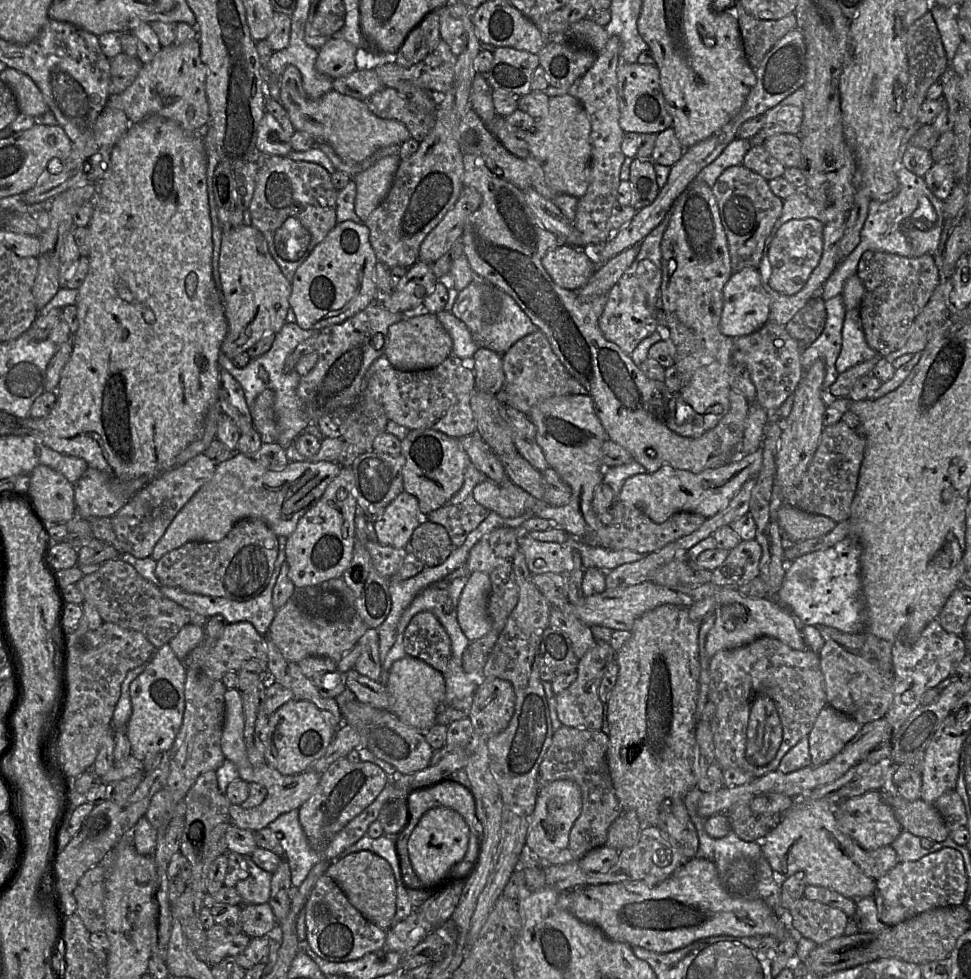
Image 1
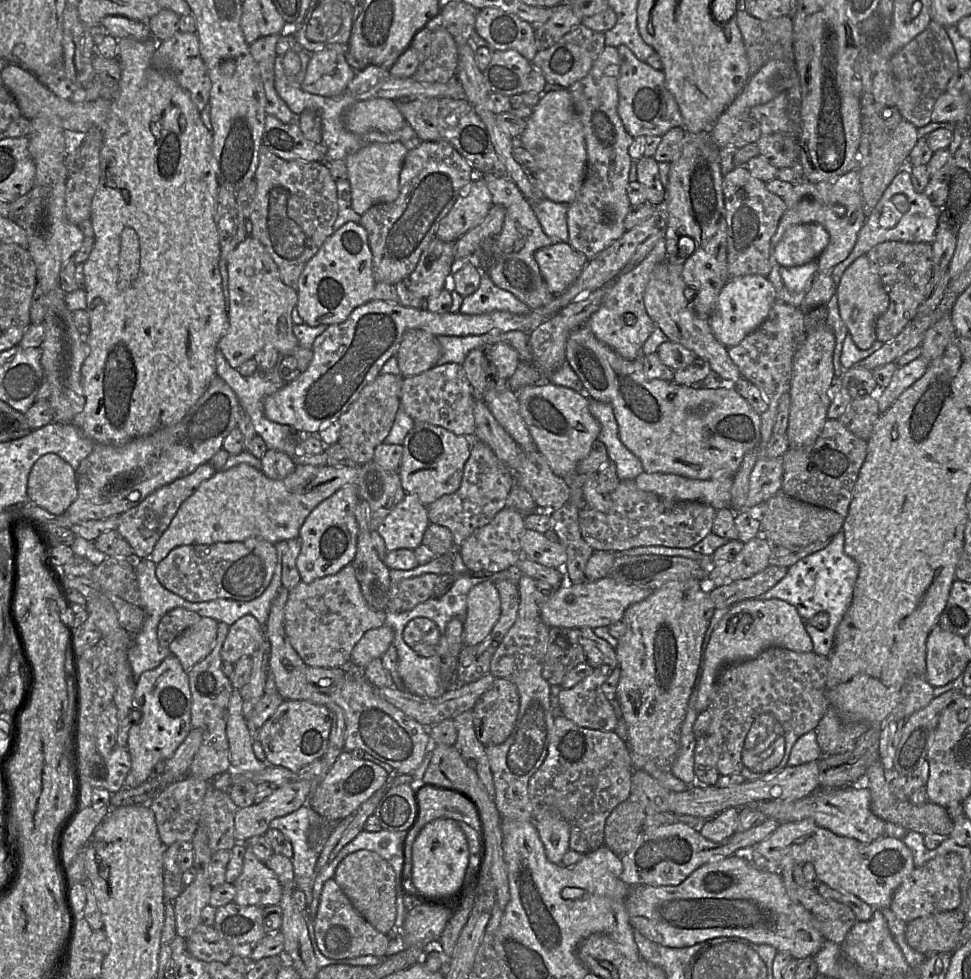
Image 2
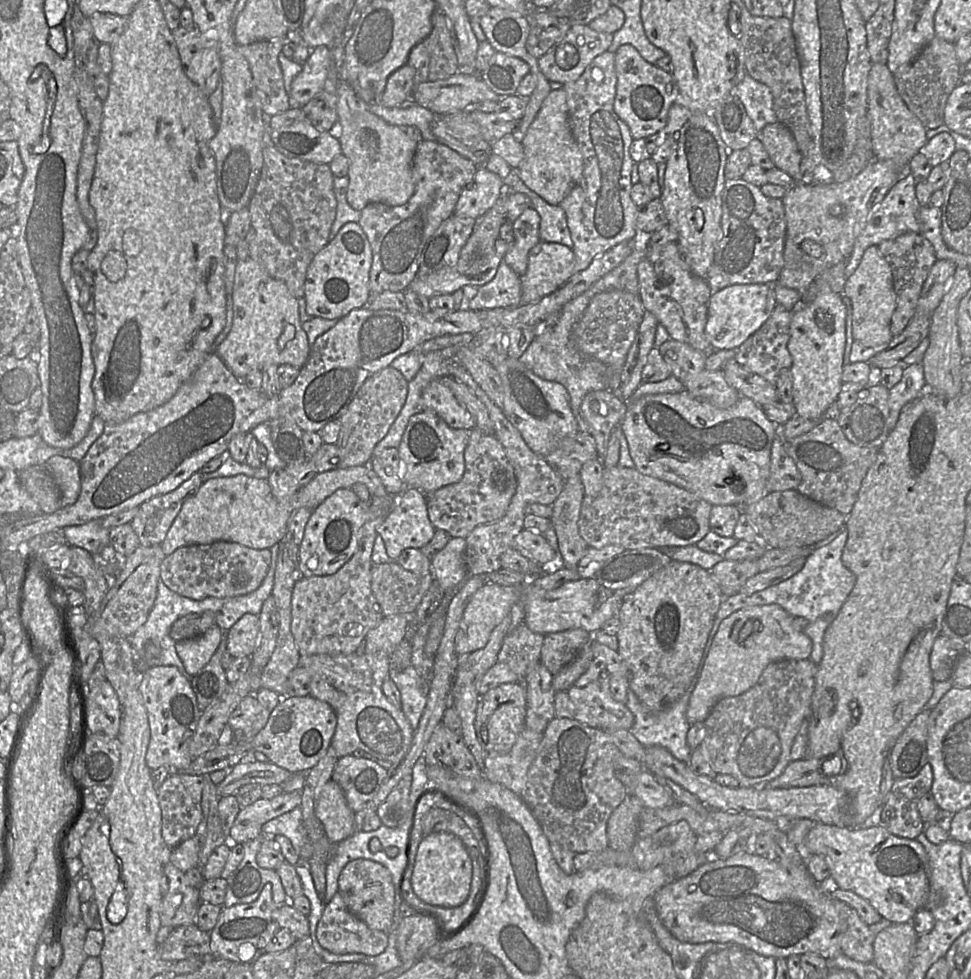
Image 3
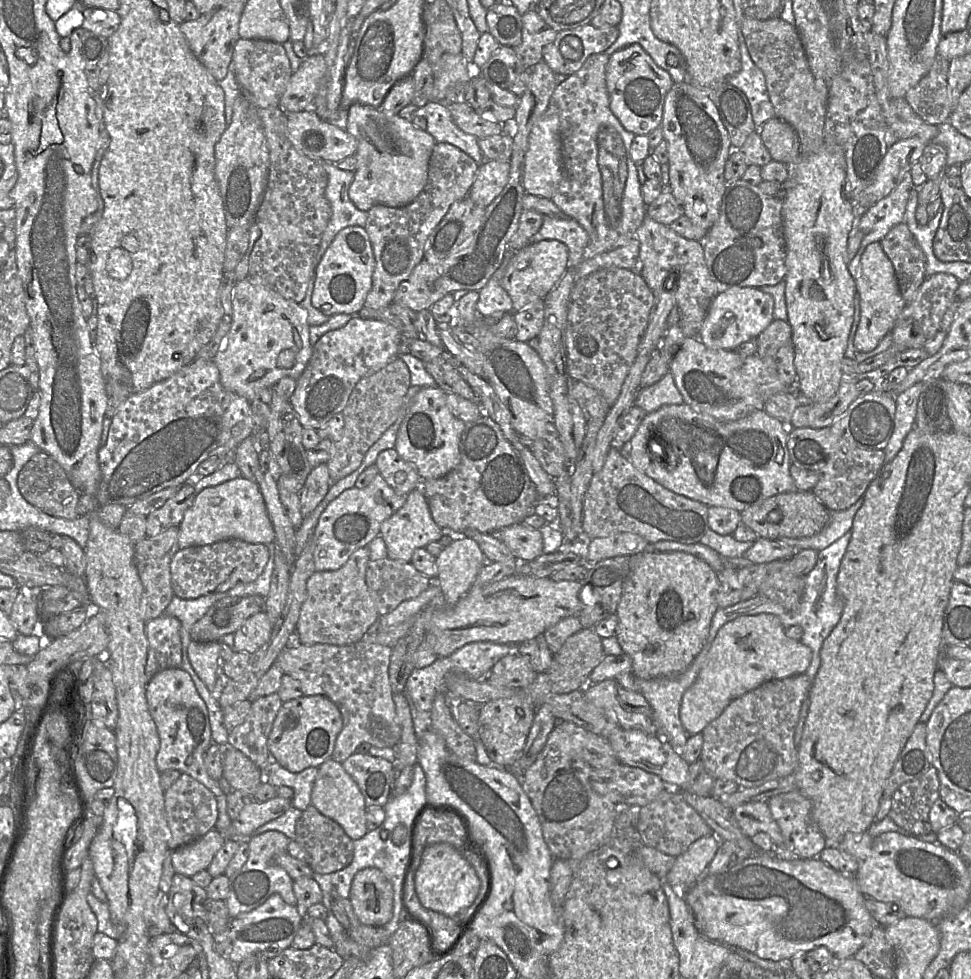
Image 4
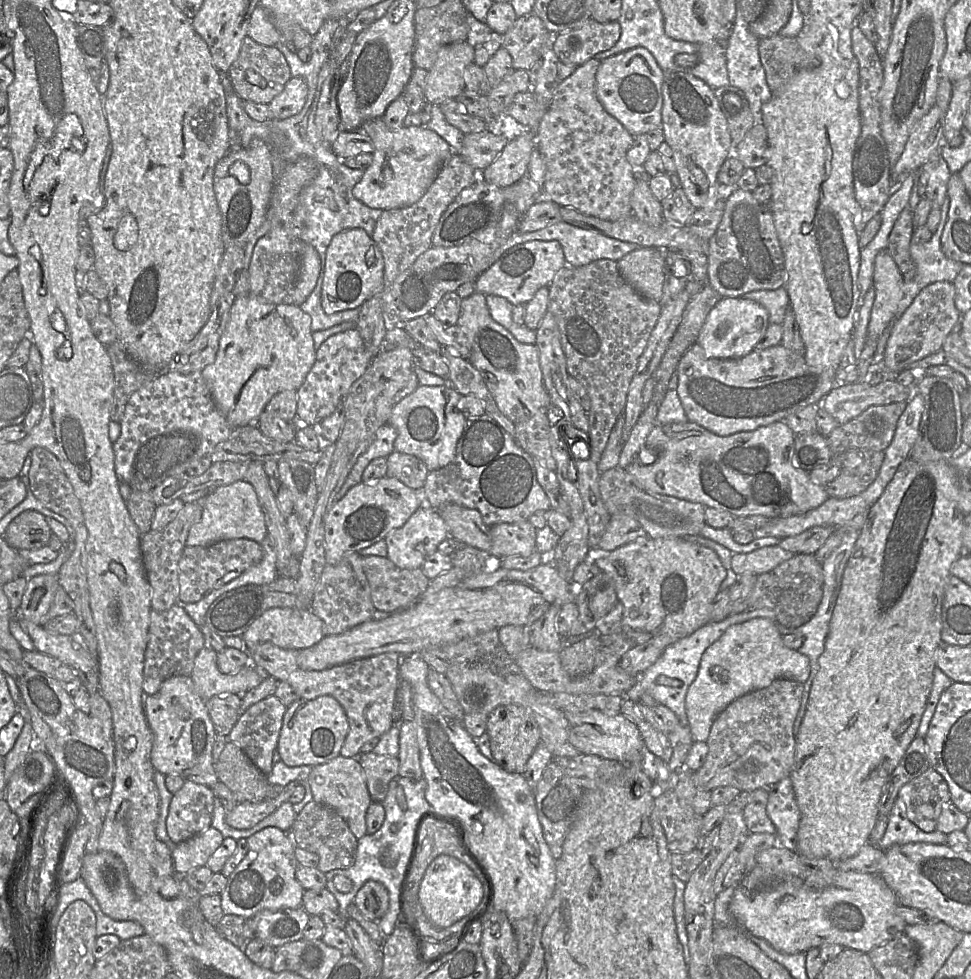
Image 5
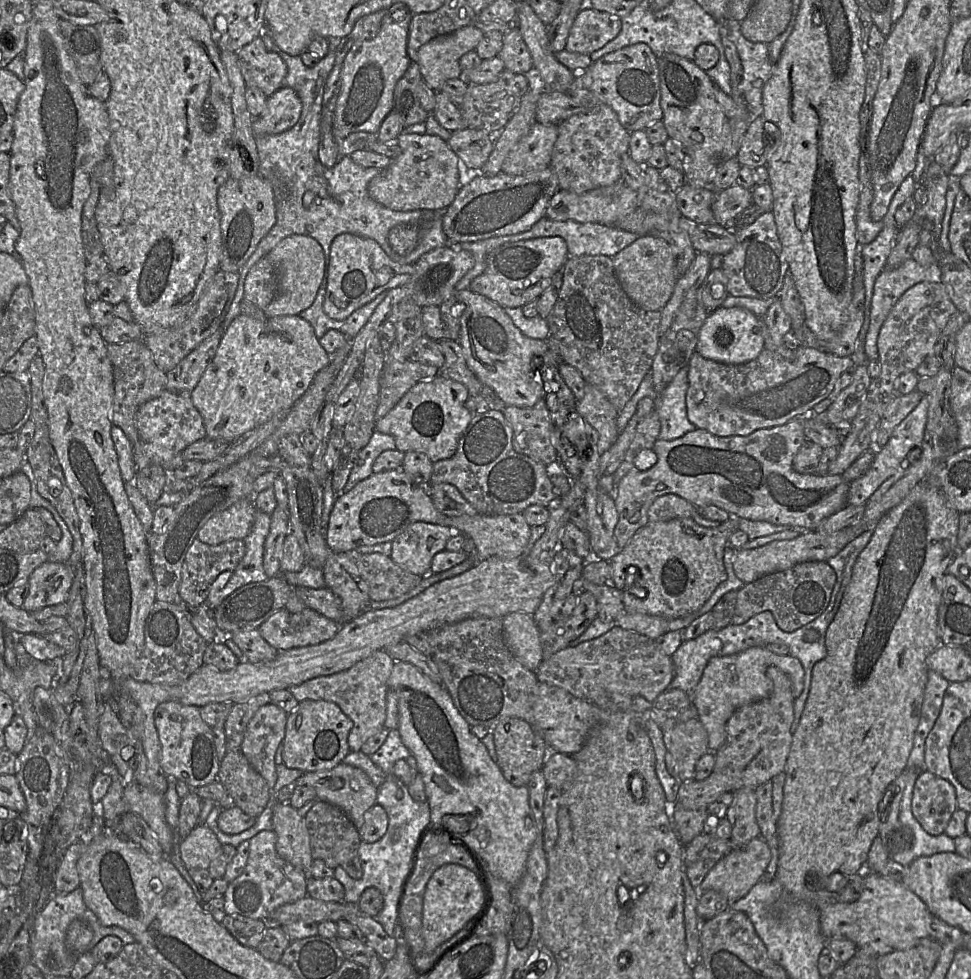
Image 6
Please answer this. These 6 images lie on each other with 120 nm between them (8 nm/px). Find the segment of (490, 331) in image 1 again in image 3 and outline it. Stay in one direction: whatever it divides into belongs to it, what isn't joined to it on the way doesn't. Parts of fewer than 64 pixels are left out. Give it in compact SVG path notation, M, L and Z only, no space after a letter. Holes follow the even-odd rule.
M502 260L494 278L479 287L477 295L469 301L466 310L517 307L521 304L521 294L520 276Z

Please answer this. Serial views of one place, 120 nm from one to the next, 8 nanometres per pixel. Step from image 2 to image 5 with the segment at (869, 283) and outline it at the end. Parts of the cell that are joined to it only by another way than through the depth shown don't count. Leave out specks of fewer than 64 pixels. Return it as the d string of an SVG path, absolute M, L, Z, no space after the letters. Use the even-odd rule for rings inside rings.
M887 250L879 252L875 258L872 285L875 291L875 300L865 345L859 360L865 360L874 355L880 335L897 311L902 298L903 283L904 280L898 266Z

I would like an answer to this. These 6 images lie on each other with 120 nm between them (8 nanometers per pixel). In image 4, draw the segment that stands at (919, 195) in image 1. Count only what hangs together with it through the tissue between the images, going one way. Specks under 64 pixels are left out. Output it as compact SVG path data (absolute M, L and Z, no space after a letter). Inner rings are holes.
M908 173L897 188L858 218L856 229L864 236L859 250L848 264L849 272L855 280L861 275L861 257L866 247L872 243L881 243L893 227L904 222L913 188L912 176Z

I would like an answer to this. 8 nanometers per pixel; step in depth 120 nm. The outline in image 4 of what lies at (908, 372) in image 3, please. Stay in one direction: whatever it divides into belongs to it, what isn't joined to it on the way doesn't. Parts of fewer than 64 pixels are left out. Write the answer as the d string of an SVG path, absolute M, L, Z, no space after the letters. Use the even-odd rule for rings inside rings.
M918 382L895 396L896 411L894 430L888 445L883 450L885 454L885 463L895 458L901 450L906 436L915 427L918 400L922 390L923 382Z

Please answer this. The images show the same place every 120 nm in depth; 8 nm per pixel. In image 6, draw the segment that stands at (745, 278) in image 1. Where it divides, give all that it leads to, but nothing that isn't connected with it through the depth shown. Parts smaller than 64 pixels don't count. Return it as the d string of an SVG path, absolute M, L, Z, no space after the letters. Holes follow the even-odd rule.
M718 307L709 313L702 325L696 351L705 359L720 363L743 364L749 362L757 358L764 349L762 322L762 318L747 309Z

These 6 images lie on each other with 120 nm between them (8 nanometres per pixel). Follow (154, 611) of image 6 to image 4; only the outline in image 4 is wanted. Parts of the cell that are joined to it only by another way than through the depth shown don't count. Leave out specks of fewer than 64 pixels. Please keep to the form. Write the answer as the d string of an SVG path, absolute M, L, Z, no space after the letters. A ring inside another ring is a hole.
M164 613L145 624L148 641L145 674L147 684L158 672L180 668L182 663L181 623Z

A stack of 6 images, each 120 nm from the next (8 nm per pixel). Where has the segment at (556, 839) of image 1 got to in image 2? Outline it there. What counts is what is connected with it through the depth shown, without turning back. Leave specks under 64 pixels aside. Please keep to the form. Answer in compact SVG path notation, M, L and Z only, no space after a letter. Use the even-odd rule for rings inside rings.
M543 819L533 821L543 843L547 859L553 864L561 864L569 850L570 829L563 819Z

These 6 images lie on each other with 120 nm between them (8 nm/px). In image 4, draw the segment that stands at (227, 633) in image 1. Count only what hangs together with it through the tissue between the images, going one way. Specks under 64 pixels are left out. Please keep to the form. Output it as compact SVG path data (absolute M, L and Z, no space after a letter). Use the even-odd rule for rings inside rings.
M262 611L250 616L234 633L234 652L253 654L271 637L273 624Z

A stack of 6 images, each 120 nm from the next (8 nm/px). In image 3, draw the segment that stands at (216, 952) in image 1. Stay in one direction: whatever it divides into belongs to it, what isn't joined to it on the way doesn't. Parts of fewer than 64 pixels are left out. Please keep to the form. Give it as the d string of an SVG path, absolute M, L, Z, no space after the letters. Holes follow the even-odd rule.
M196 924L177 927L160 945L160 955L165 961L186 960L191 956L214 956L210 933L201 930Z

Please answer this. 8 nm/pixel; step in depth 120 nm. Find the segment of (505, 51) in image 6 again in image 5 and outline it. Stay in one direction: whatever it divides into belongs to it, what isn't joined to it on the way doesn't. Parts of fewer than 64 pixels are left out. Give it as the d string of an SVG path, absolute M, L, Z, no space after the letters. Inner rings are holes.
M534 13L518 17L503 35L502 46L512 58L513 69L529 70L538 51L553 39L542 20Z

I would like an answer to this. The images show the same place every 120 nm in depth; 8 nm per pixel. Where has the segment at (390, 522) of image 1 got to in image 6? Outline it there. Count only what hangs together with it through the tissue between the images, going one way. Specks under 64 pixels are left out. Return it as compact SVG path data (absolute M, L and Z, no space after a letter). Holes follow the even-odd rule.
M414 522L397 535L392 542L391 559L403 570L416 575L424 576L430 572L433 557L446 550L446 543L452 537L454 531L447 526Z

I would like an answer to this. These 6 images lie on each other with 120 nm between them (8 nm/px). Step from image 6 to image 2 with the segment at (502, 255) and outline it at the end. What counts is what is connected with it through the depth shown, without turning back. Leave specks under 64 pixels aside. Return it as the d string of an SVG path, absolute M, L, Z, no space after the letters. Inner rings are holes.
M568 242L552 243L535 251L540 273L553 295L564 292L581 274L588 262L584 254L575 251Z

